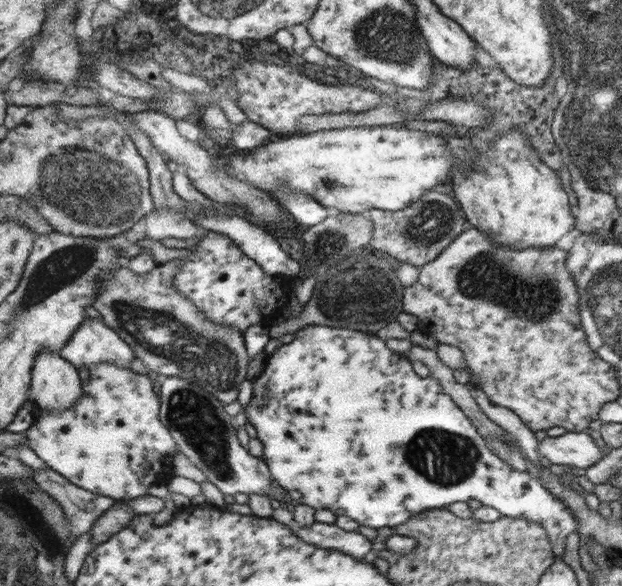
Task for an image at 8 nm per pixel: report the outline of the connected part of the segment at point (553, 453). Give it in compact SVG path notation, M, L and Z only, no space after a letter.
M568 432L563 436L557 436L557 438L545 438L541 440L536 446L536 450L539 456L548 458L551 463L556 465L563 465L569 467L577 467L580 469L587 469L597 465L600 460L604 458L603 453L605 448L601 448L595 444L586 432Z

